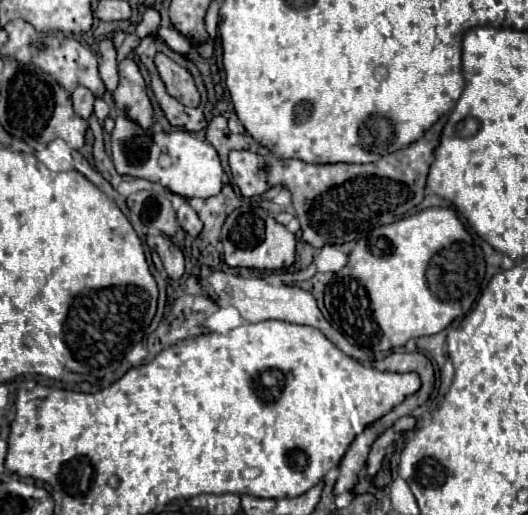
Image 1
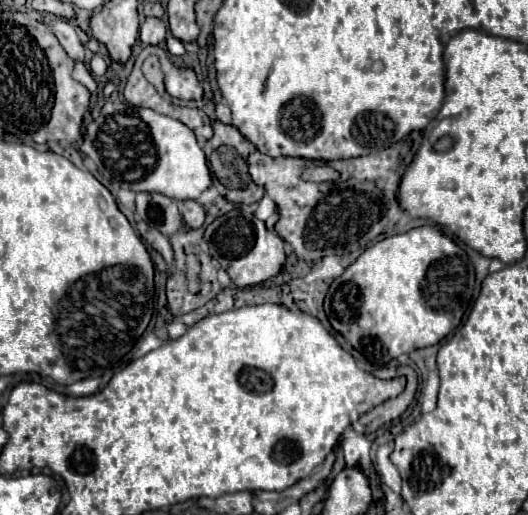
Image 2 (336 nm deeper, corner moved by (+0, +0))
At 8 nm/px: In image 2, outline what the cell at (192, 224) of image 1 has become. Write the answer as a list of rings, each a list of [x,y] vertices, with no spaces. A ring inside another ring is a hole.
[[[183,201],[181,215],[183,215],[183,221],[187,223],[187,227],[191,227],[191,229],[199,229],[205,221],[205,209],[197,201]]]

